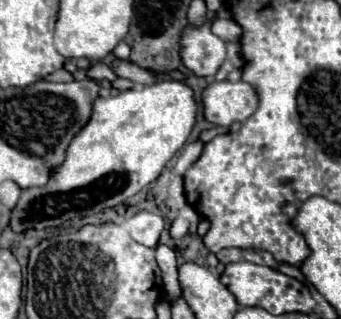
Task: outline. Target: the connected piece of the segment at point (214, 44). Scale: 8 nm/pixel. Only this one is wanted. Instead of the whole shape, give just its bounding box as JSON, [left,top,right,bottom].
[180,18,226,78]

